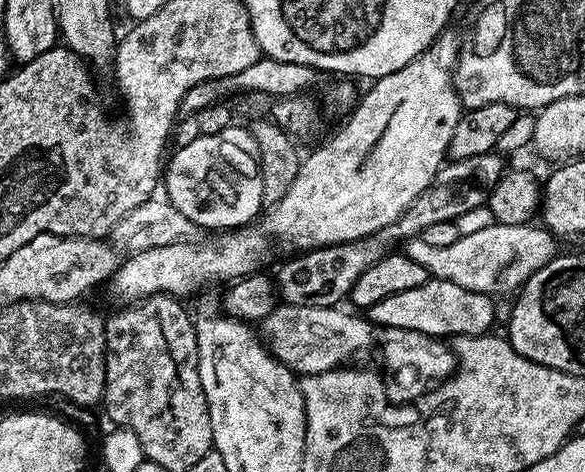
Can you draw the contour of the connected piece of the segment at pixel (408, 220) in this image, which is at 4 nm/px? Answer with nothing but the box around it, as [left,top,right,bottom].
[274,153,506,307]

